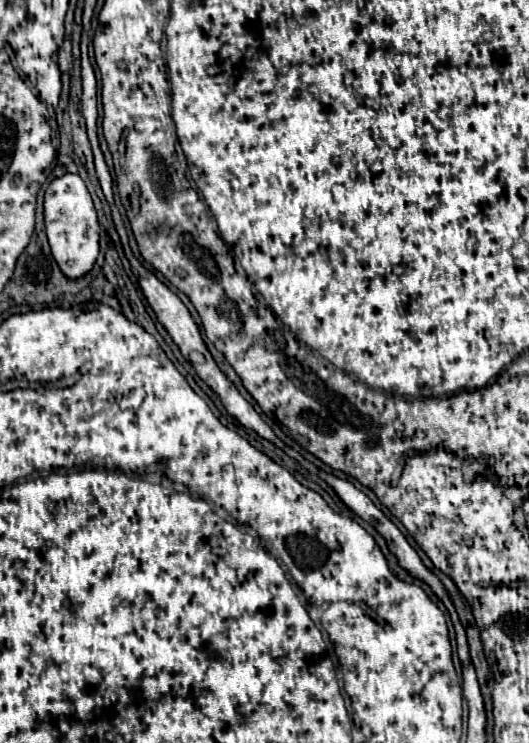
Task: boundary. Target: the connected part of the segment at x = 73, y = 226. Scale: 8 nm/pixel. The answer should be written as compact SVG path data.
M65 174L55 178L45 190L45 230L51 246L51 254L59 264L61 272L77 280L93 270L99 256L99 222L91 200L91 194L79 174Z

